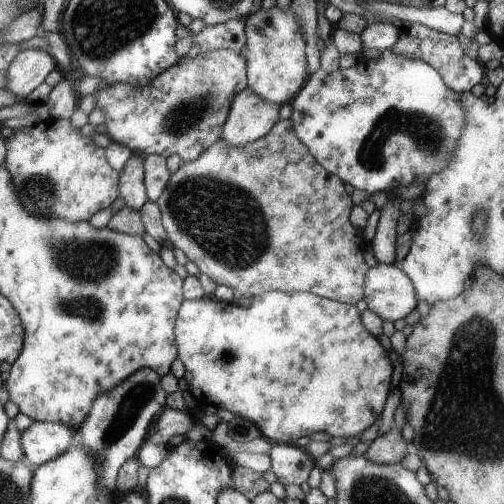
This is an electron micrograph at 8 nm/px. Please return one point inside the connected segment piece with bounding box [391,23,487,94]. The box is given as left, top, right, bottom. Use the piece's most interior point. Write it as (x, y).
(460, 73)

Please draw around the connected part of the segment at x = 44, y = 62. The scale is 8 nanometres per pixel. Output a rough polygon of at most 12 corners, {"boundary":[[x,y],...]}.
{"boundary":[[38,49],[19,52],[5,88],[24,102],[44,83],[54,58]]}

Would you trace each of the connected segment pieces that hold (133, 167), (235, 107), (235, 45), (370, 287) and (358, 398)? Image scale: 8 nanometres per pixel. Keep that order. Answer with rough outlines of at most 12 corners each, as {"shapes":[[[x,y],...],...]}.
{"shapes":[[[134,155],[120,174],[126,207],[149,201],[144,185],[144,158]],[[247,88],[233,99],[221,138],[242,147],[266,137],[280,106]],[[245,22],[207,25],[192,34],[207,49],[244,50]],[[373,262],[366,303],[382,321],[404,319],[417,290],[400,267]],[[205,295],[188,391],[292,445],[364,433],[394,364],[356,305]]]}

